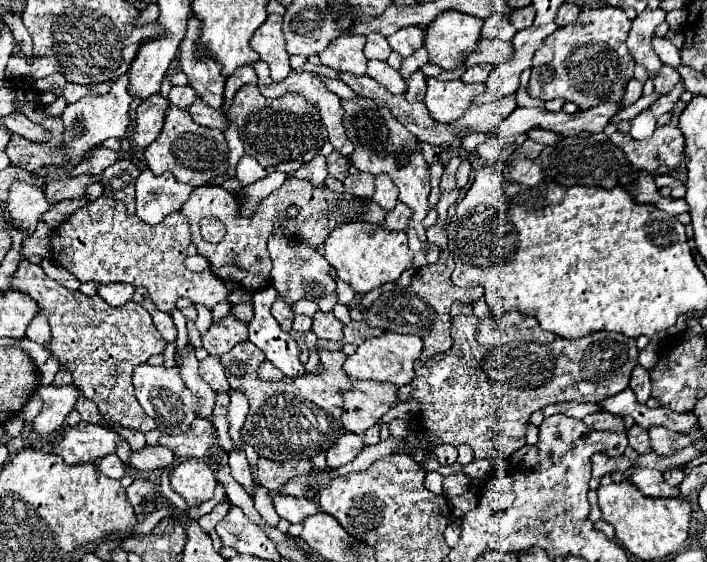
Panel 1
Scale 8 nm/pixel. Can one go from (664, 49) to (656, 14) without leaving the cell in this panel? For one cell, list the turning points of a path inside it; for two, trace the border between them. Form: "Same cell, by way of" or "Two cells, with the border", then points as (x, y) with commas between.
Two cells, with the border (654, 36), (651, 39), (650, 44), (652, 45), (655, 55), (659, 57), (659, 59), (664, 63), (664, 65)

